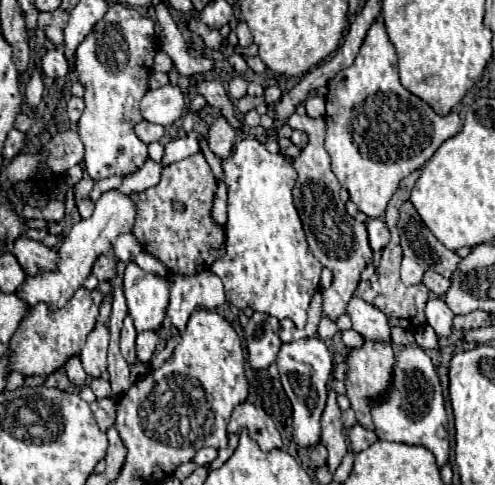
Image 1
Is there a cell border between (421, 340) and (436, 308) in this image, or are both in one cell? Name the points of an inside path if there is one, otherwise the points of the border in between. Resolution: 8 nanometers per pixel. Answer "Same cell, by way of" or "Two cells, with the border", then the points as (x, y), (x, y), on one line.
Two cells, with the border (427, 324), (434, 328), (434, 332), (438, 334), (438, 338), (440, 340)

